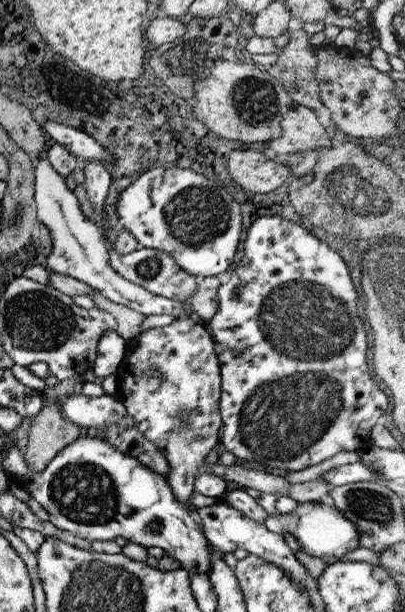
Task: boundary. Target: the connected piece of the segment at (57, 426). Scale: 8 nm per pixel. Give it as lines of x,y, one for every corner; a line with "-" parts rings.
78,374
58,381
53,386
44,386
41,393
44,395
44,402
41,409
30,419
28,427
25,453
23,454
26,466
30,472
38,472
45,469
45,466
53,459
53,456
61,451
66,445
84,436
87,431
83,427
69,421
69,418
62,412
62,397
66,395
79,395
84,380

